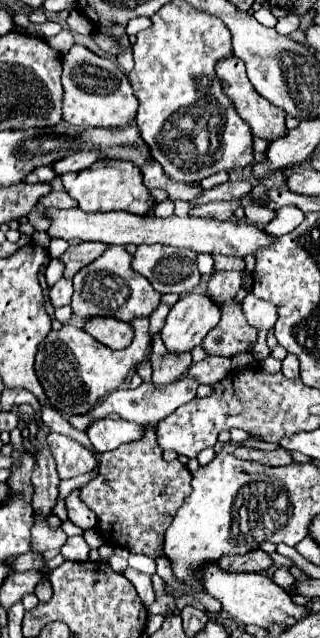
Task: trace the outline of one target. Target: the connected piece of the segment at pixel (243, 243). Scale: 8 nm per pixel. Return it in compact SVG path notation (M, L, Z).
M40 208L50 218L50 228L46 230L50 238L64 238L64 240L98 240L106 244L168 244L176 248L190 248L194 252L204 254L228 254L228 256L246 256L254 254L258 248L272 244L272 236L260 230L254 224L246 222L220 222L208 218L178 218L176 214L170 218L158 218L154 214L148 216L132 216L128 212L96 212L86 214L80 208L72 210L56 210L56 208Z

